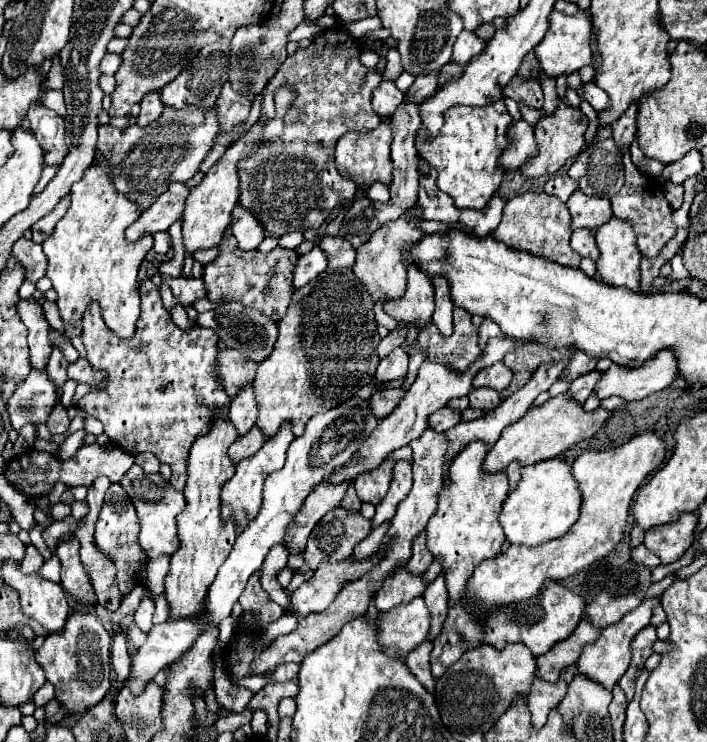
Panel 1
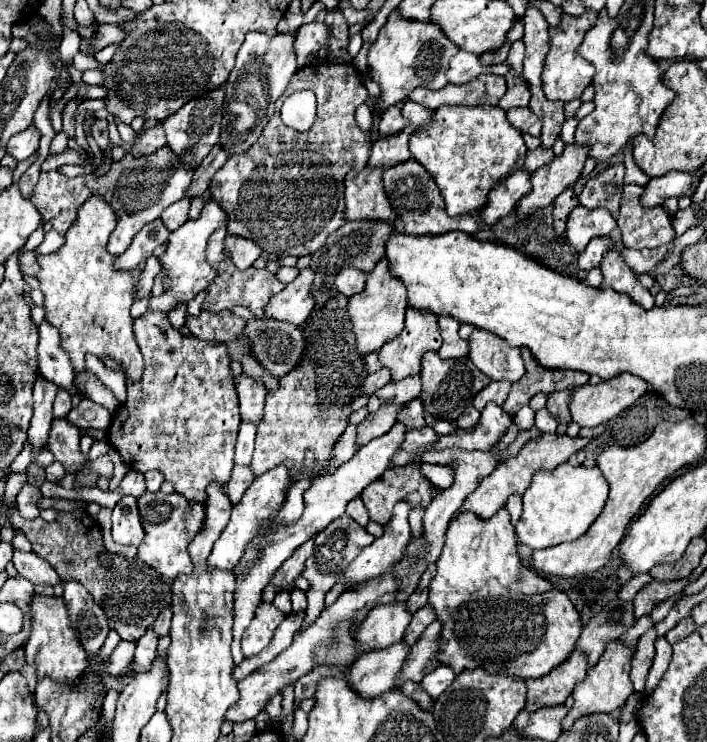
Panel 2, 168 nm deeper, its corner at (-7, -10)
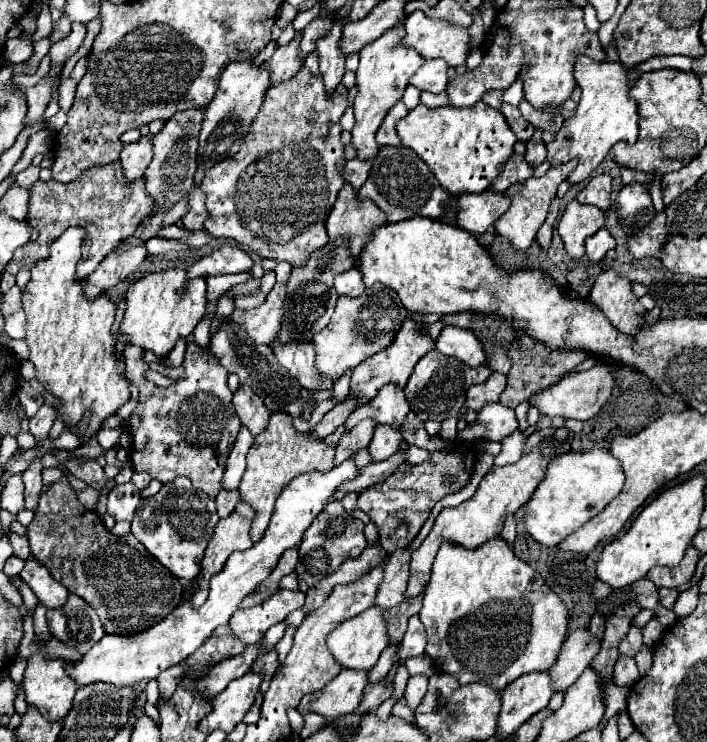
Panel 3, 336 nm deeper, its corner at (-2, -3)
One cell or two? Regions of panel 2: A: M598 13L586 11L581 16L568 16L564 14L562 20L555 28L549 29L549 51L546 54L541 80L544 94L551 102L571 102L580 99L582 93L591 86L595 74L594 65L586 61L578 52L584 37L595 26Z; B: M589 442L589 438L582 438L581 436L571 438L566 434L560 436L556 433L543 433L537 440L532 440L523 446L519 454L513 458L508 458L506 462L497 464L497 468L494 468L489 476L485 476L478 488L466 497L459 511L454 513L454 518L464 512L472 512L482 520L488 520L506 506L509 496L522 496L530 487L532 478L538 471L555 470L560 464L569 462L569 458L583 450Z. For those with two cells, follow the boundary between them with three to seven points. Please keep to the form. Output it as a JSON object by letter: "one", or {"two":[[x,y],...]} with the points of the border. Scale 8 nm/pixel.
{"A":"one","B":"one"}

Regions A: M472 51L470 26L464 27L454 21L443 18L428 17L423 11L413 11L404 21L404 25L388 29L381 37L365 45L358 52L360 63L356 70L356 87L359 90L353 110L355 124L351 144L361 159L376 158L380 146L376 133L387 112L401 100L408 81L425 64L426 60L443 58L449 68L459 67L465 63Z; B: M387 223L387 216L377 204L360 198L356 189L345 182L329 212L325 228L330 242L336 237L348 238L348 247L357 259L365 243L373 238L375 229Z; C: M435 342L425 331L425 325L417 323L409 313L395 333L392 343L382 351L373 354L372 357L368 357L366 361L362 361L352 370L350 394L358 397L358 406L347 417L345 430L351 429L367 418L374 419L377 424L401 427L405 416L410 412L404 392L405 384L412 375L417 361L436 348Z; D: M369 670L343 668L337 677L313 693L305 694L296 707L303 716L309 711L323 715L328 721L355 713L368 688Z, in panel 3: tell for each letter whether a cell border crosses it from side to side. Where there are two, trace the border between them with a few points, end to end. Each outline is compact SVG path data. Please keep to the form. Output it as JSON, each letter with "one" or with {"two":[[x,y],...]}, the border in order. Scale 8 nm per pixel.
{"A":{"two":[[404,25],[403,42],[408,46],[412,46],[426,59]]},"B":"one","C":{"two":[[403,388],[391,381],[385,384],[371,398],[358,404]]},"D":"one"}

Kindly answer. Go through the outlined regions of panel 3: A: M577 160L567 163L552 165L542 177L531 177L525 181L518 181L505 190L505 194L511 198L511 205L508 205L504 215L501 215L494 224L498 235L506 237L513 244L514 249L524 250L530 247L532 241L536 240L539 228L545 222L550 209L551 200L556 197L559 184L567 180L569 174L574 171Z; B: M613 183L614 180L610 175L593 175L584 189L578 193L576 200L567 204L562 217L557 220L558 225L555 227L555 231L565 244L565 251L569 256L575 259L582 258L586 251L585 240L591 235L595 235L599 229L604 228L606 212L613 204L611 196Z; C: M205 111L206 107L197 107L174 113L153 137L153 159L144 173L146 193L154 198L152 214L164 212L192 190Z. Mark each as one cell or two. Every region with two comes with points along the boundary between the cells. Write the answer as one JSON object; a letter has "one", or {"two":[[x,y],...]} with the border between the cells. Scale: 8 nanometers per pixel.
{"A":"one","B":{"two":[[575,200],[594,204],[605,212]]},"C":"one"}

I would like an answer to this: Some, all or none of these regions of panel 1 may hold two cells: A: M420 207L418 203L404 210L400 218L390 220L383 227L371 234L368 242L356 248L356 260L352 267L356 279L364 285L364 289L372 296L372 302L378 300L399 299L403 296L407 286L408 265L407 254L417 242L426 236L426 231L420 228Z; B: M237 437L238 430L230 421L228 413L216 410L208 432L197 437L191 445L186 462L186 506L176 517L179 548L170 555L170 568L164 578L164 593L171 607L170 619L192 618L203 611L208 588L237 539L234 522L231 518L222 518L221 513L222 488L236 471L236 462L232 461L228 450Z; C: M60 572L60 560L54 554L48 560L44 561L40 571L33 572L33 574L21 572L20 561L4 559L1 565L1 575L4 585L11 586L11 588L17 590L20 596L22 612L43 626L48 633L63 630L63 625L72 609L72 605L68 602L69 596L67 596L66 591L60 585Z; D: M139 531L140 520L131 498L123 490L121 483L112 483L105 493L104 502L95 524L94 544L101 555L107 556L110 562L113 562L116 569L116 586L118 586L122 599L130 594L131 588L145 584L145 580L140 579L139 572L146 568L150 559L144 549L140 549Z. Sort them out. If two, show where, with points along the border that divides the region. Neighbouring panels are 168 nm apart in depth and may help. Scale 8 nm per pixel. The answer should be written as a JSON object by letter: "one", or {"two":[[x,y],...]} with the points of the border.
{"A":"one","B":"one","C":{"two":[[38,573],[49,579],[59,583]]},"D":"one"}

